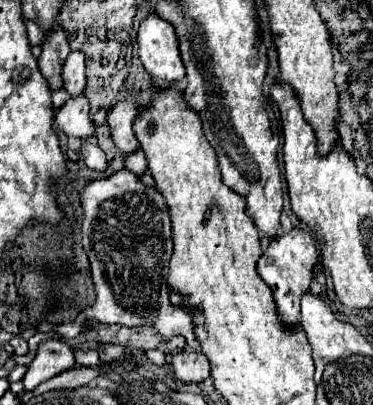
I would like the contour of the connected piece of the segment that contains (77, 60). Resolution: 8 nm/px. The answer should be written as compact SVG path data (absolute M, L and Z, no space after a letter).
M72 51L66 57L62 65L62 81L64 81L64 89L70 95L78 95L84 91L86 73L84 73L84 53L82 51Z

